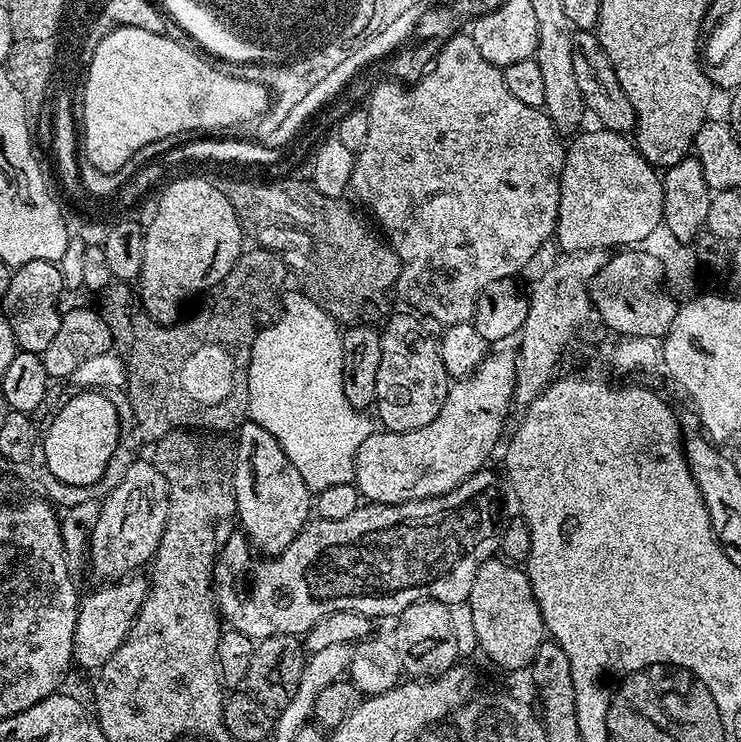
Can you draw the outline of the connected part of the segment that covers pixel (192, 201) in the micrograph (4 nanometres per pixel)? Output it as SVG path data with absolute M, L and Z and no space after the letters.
M194 177L176 184L168 194L159 193L156 204L156 217L147 221L144 230L144 253L142 270L138 277L140 303L148 312L148 317L158 324L175 324L181 319L180 311L187 300L203 297L216 284L230 274L240 251L240 219L234 206L228 201L228 192L223 187L208 187L208 178L195 181Z

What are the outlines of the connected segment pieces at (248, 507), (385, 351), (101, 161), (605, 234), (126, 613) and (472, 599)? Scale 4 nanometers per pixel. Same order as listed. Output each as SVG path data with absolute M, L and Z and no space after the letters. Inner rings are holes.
M251 422L240 425L236 436L236 516L244 529L243 535L263 554L277 556L309 523L314 512L314 496L302 482L302 474L294 470L294 462L286 458L282 446L262 426ZM309 515L309 516L308 516ZM256 543L256 544L255 544Z
M403 311L394 313L384 328L379 329L382 362L378 362L374 412L378 420L380 415L384 423L381 425L390 432L409 432L430 426L430 422L438 418L438 410L442 410L450 387L437 337L428 333L429 325L419 315Z
M116 28L106 34L98 50L94 50L82 87L82 156L98 170L118 170L136 151L155 146L164 132L168 136L176 136L179 132L216 134L219 128L236 128L251 120L251 124L259 121L268 111L270 93L267 88L257 81L228 76L223 67L207 64L199 51L191 52L169 36L136 28Z
M607 130L595 131L581 131L575 137L577 140L567 145L564 154L564 169L560 179L560 218L556 221L554 233L555 243L564 254L640 246L643 240L655 234L656 227L659 229L664 223L664 182L661 173L653 168L627 135Z
M132 574L122 580L105 583L104 588L92 592L81 599L80 609L76 612L76 625L74 626L74 646L72 658L75 667L92 668L98 670L122 646L122 642L128 637L132 623L136 621L138 610L142 602L148 596L149 581L140 577L140 574Z
M503 558L488 560L480 567L478 574L474 574L466 603L474 617L477 649L481 653L484 651L485 658L508 672L527 669L546 638L544 619L538 610L527 571L521 565Z

